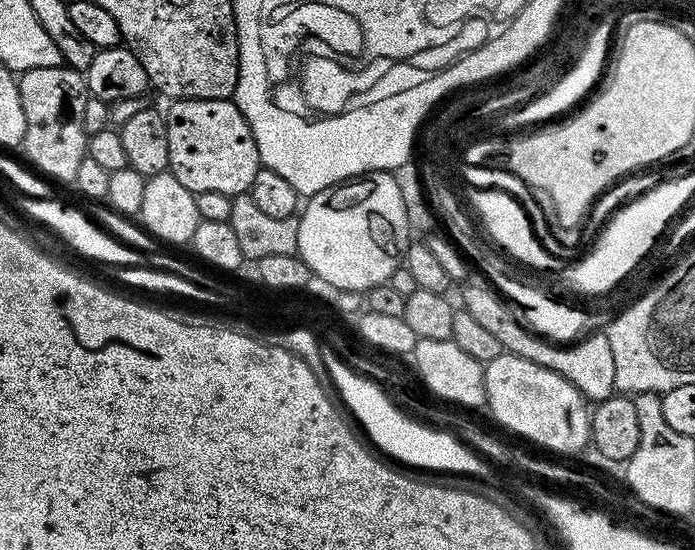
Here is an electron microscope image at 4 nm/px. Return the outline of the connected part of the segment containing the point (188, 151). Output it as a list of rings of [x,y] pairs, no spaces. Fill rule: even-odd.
[[[174,100],[167,105],[166,142],[170,142],[168,171],[198,193],[218,190],[218,194],[243,196],[251,189],[254,174],[262,167],[254,134],[232,100]]]

